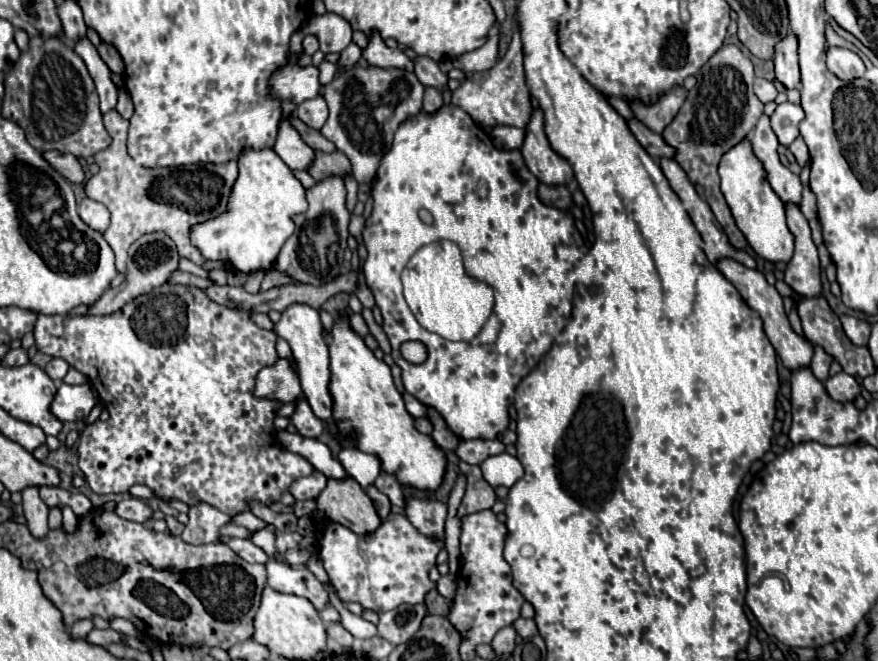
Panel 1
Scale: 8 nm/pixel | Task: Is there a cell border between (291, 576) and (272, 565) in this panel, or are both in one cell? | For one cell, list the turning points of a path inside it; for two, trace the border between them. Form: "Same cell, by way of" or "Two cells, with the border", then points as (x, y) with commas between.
Same cell, by way of (281, 574)

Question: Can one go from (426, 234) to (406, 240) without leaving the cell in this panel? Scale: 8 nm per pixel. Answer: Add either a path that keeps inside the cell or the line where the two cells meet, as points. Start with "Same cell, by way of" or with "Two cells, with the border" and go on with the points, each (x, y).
Same cell, by way of (418, 240)

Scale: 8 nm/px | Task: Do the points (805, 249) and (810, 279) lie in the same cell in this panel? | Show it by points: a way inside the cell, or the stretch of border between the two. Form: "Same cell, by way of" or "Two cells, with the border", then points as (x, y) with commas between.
Same cell, by way of (814, 273)

